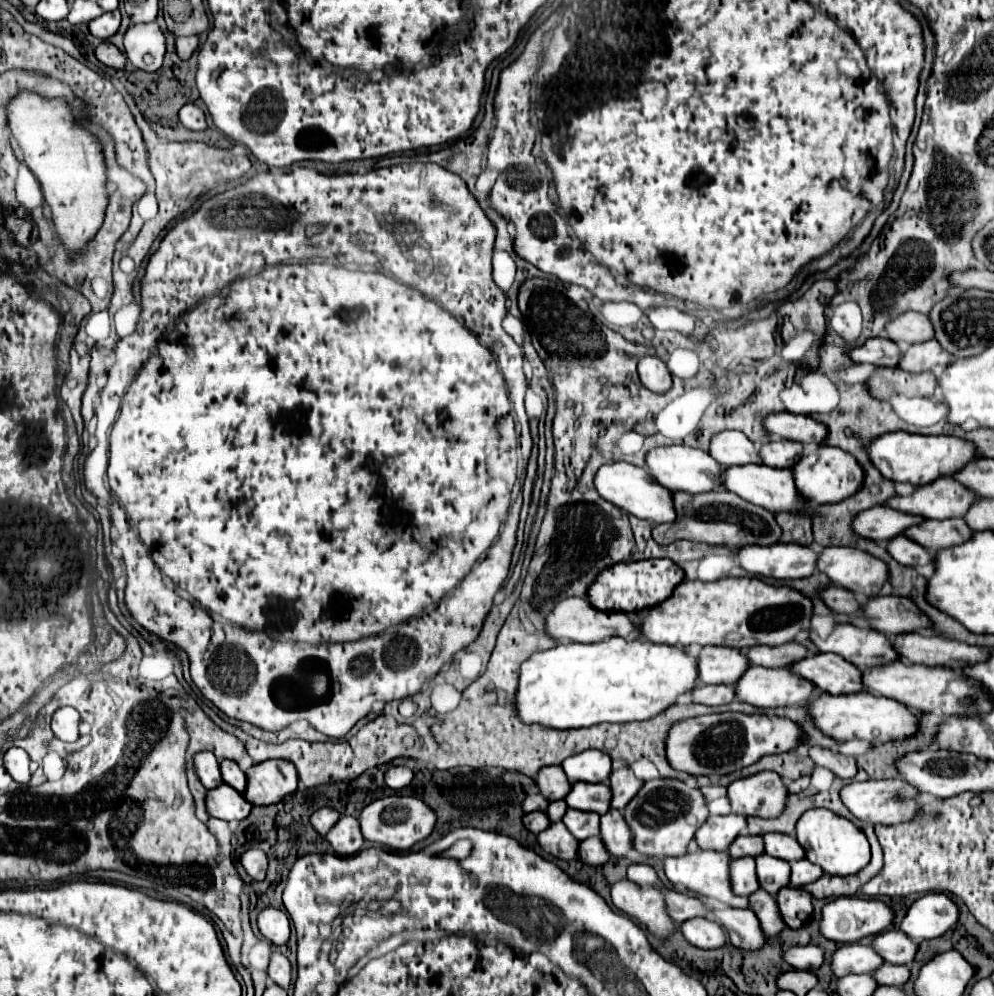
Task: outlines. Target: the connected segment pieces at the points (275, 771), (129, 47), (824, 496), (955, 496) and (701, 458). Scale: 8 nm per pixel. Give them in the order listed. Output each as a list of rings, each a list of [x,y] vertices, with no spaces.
[[[271,759],[247,769],[247,789],[243,797],[253,805],[273,805],[297,791],[297,771],[285,759]]]
[[[155,21],[143,25],[129,25],[123,43],[127,59],[133,67],[149,73],[161,69],[167,47],[165,47],[165,35]]]
[[[821,445],[813,453],[801,455],[799,461],[791,467],[791,473],[801,499],[813,501],[813,503],[843,501],[849,495],[853,495],[863,483],[863,471],[857,465],[857,461],[849,453],[841,451],[839,447],[829,447],[829,445]]]
[[[941,477],[927,485],[919,485],[911,495],[889,497],[883,507],[925,519],[951,519],[961,517],[975,499],[977,495],[961,483],[953,481],[951,477]]]
[[[667,445],[667,447],[653,447],[645,455],[645,469],[649,475],[663,487],[671,491],[687,491],[687,493],[703,493],[721,487],[719,475],[721,475],[721,465],[705,451],[693,449],[693,447],[683,447],[683,445]]]

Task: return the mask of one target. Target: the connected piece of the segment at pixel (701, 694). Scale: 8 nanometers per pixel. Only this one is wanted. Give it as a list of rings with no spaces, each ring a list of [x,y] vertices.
[[[697,685],[689,695],[691,703],[701,705],[725,705],[735,699],[731,685]]]

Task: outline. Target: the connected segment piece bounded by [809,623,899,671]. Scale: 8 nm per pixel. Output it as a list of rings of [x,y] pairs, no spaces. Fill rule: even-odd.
[[[851,623],[837,625],[827,637],[819,637],[815,631],[809,631],[809,639],[821,653],[841,655],[859,671],[899,659],[891,647],[889,637],[873,629],[855,627]]]

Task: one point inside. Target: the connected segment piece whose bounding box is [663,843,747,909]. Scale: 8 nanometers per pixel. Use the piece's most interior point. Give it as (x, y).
(706, 872)

